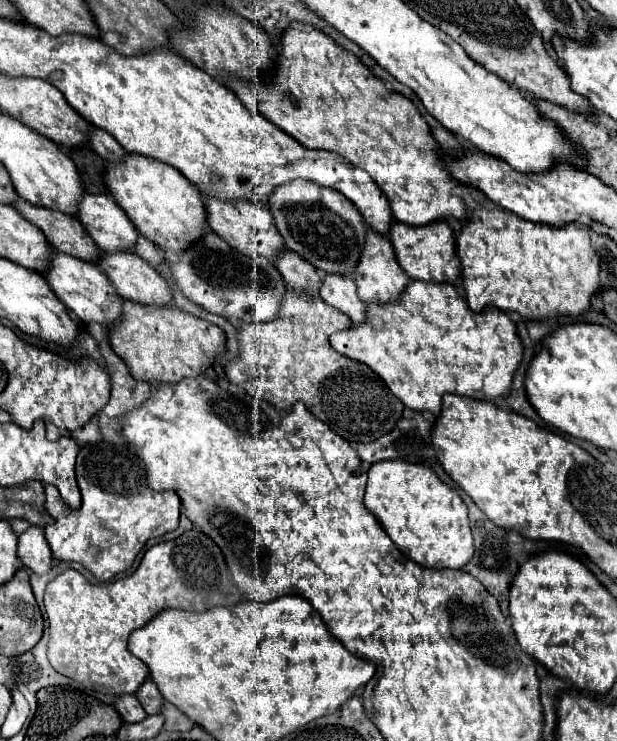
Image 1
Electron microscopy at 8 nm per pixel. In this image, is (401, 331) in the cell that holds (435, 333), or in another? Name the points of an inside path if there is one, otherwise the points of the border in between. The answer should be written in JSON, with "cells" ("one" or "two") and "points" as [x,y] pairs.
{"cells":"one","points":[[418,323]]}

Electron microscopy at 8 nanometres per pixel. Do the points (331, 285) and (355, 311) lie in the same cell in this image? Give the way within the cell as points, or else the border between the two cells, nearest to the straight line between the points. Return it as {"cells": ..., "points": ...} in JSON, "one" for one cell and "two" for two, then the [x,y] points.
{"cells":"one","points":[[339,293]]}

